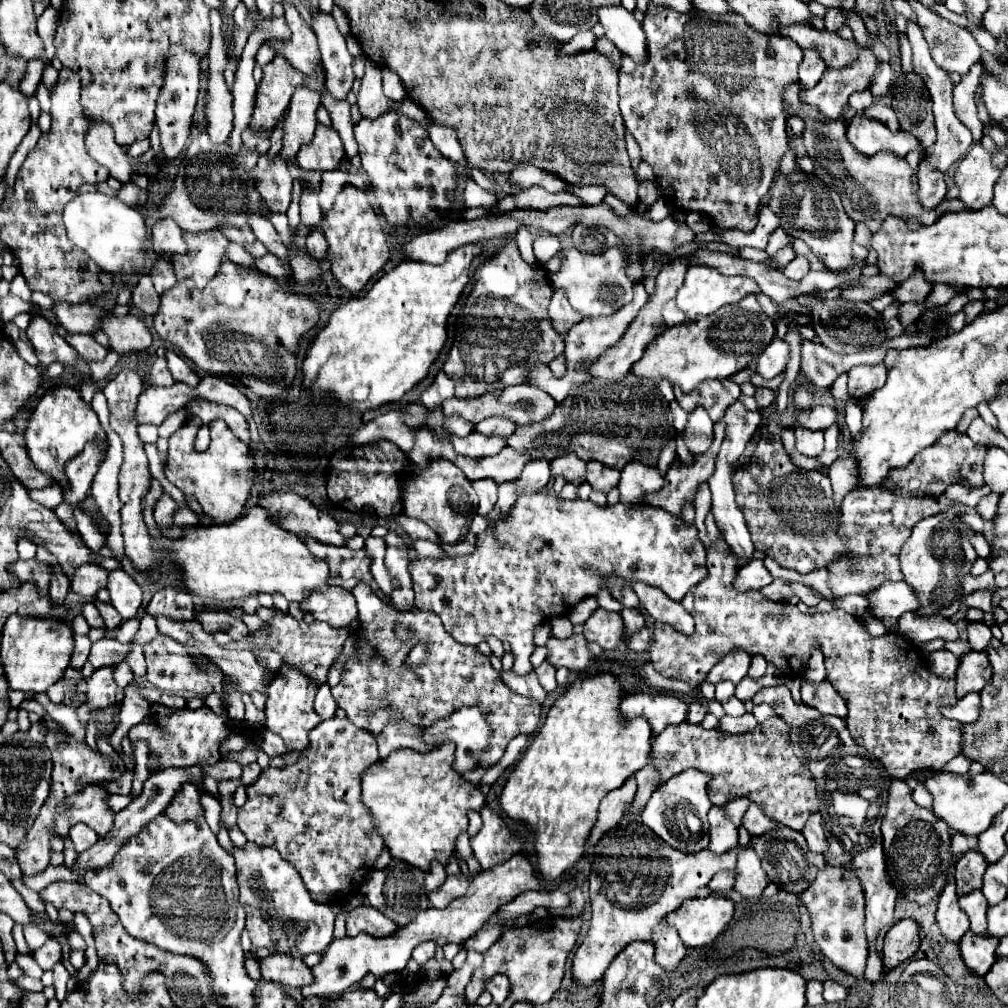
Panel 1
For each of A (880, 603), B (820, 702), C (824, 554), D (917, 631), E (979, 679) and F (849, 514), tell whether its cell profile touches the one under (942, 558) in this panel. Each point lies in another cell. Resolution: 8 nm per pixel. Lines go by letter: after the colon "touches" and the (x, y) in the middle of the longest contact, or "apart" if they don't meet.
A: touches (914, 594)
B: apart
C: apart
D: touches (930, 615)
E: apart
F: touches (906, 541)

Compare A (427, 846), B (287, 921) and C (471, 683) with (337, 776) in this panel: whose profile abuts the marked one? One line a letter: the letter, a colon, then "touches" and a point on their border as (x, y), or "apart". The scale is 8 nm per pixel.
A: touches (367, 806)
B: touches (293, 869)
C: touches (359, 727)

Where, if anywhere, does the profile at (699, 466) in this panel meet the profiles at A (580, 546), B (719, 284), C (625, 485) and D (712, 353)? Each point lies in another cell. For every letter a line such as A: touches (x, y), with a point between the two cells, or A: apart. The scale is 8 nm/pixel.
A: touches (663, 509)
B: apart
C: touches (656, 491)
D: apart

